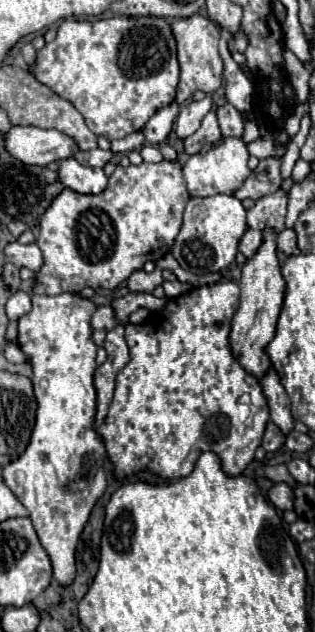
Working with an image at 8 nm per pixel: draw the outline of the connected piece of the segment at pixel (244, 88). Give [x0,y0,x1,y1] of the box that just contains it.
[220,27,256,111]

